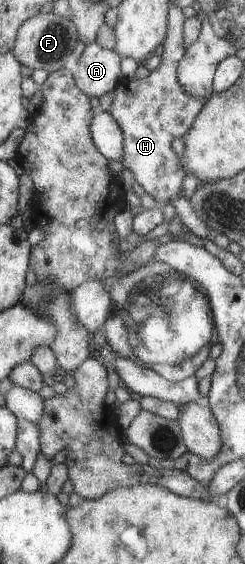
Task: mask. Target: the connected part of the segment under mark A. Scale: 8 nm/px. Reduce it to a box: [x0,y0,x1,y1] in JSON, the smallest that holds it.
[71,41,124,98]

